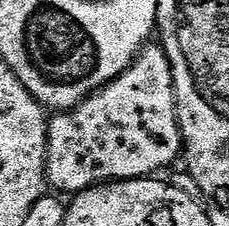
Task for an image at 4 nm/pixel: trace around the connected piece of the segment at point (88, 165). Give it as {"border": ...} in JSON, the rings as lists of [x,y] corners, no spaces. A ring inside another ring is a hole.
{"border":[[[147,45],[138,52],[134,63],[124,69],[124,73],[120,73],[120,77],[116,77],[110,83],[105,83],[103,87],[93,91],[83,103],[79,103],[73,111],[60,111],[49,116],[46,124],[46,181],[47,184],[55,192],[70,191],[69,193],[77,193],[87,191],[90,187],[96,187],[103,181],[117,181],[119,179],[144,179],[153,176],[155,173],[162,173],[169,163],[179,162],[180,156],[184,151],[184,140],[182,131],[178,127],[178,112],[176,110],[176,100],[174,97],[174,74],[172,73],[172,65],[168,61],[166,51],[161,45]]]}

